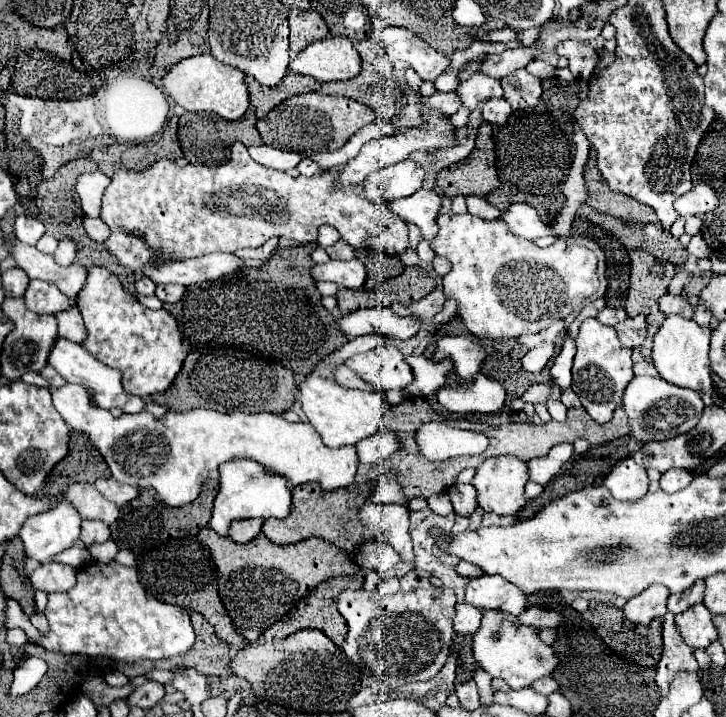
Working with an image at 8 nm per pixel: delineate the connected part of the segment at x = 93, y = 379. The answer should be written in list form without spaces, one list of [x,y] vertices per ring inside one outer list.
[[[58,338],[50,356],[48,356],[48,364],[54,366],[58,370],[58,374],[66,380],[66,382],[74,382],[80,384],[84,388],[88,388],[92,392],[92,396],[96,398],[96,406],[110,410],[110,408],[120,408],[126,414],[138,414],[144,410],[144,406],[150,402],[150,398],[138,398],[134,394],[128,394],[122,386],[122,372],[114,370],[102,362],[98,362],[86,348],[82,348],[80,344],[74,344],[66,338]]]

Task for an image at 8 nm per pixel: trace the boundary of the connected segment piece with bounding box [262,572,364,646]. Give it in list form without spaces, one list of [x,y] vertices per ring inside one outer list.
[[[358,572],[354,576],[336,576],[336,578],[330,578],[326,582],[322,582],[316,590],[312,590],[304,600],[300,600],[294,610],[286,612],[286,616],[282,616],[278,622],[274,622],[274,626],[270,626],[270,630],[264,630],[264,638],[266,640],[272,640],[272,638],[286,638],[298,630],[304,630],[304,628],[318,628],[322,630],[324,634],[328,634],[330,640],[334,640],[338,646],[342,646],[342,642],[346,640],[346,620],[338,614],[336,610],[336,598],[342,590],[348,590],[348,588],[362,588],[362,582],[364,582],[364,576]]]

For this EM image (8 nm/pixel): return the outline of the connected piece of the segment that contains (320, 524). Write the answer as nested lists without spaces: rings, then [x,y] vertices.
[[[306,482],[292,490],[292,512],[284,520],[266,520],[262,532],[276,544],[296,544],[306,538],[324,538],[344,552],[354,552],[360,542],[370,538],[368,528],[358,522],[358,512],[370,500],[374,488],[370,482],[352,484],[338,490],[322,490],[316,482]]]

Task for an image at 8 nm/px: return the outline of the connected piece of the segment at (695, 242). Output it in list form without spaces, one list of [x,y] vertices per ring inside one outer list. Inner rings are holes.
[[[694,236],[694,238],[690,240],[690,244],[688,244],[688,252],[694,254],[694,256],[698,256],[698,258],[710,256],[710,248],[706,246],[706,242],[704,242],[702,236]]]

